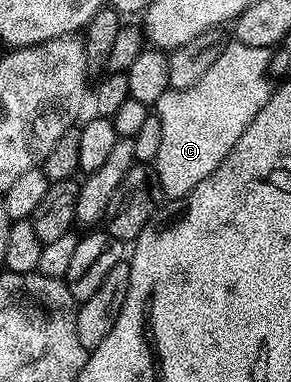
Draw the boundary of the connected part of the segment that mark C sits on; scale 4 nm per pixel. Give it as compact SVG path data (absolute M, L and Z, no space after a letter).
M228 43L193 89L168 89L153 104L154 114L161 121L161 149L157 149L153 166L159 178L159 190L168 200L181 200L194 187L201 185L201 181L225 161L251 119L257 117L263 108L264 96L251 95L251 83L266 81L272 48L253 49L253 45Z

